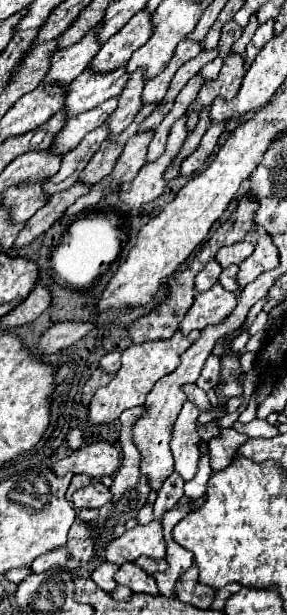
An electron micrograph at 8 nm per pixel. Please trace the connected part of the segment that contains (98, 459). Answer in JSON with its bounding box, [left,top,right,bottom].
[53,442,119,478]

